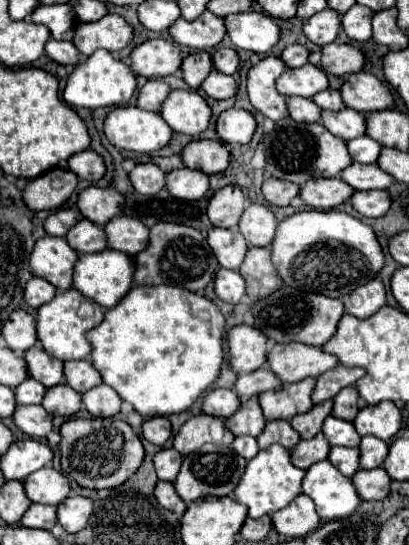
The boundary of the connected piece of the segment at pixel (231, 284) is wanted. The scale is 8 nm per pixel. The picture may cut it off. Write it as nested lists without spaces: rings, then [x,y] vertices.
[[[221,268],[215,276],[215,294],[227,304],[239,304],[245,294],[245,278],[237,270]]]

